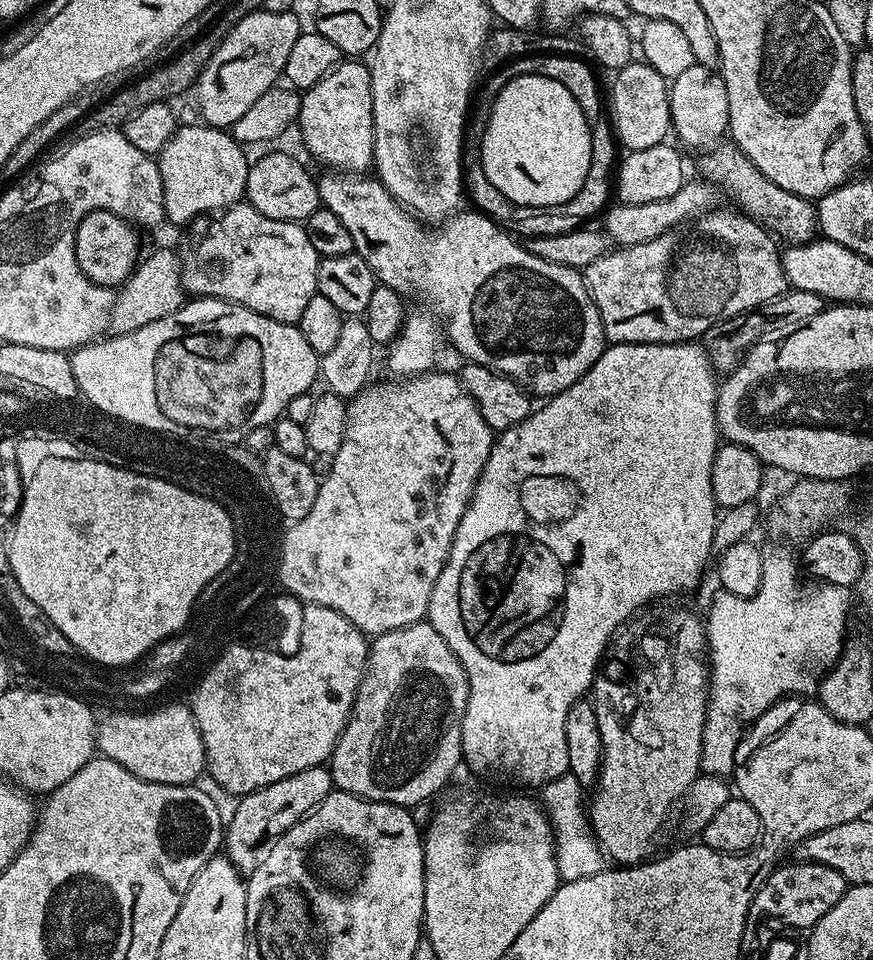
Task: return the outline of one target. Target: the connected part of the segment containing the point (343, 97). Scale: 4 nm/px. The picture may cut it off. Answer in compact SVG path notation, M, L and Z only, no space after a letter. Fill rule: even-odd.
M356 58L345 59L300 97L300 136L314 159L337 172L364 174L374 164L372 70L360 62Z

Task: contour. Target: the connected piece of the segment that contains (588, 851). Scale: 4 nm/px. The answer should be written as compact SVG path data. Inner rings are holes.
M569 774L543 785L543 792L542 803L548 819L552 821L556 838L556 861L561 881L590 878L590 874L604 871L606 857L596 841L596 835L592 833L592 825L588 823L585 789Z

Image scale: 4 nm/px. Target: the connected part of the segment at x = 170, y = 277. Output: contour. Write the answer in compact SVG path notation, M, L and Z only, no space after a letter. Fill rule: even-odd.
M156 248L152 253L145 255L139 261L135 272L124 282L122 289L116 298L116 305L112 307L112 318L110 328L115 335L130 334L150 322L158 322L158 318L166 318L166 314L174 314L186 303L186 293L182 286L182 256L179 251L175 252L172 248Z

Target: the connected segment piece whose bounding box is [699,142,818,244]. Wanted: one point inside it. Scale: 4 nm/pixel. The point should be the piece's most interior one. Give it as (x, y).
(794, 219)

